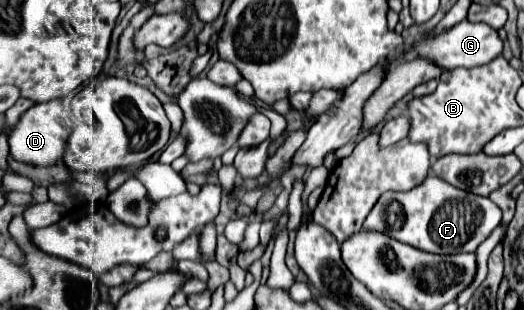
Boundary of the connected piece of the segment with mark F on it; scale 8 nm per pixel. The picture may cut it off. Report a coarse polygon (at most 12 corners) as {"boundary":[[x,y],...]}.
{"boundary":[[438,176],[384,192],[362,230],[424,252],[476,252],[490,198]]}

